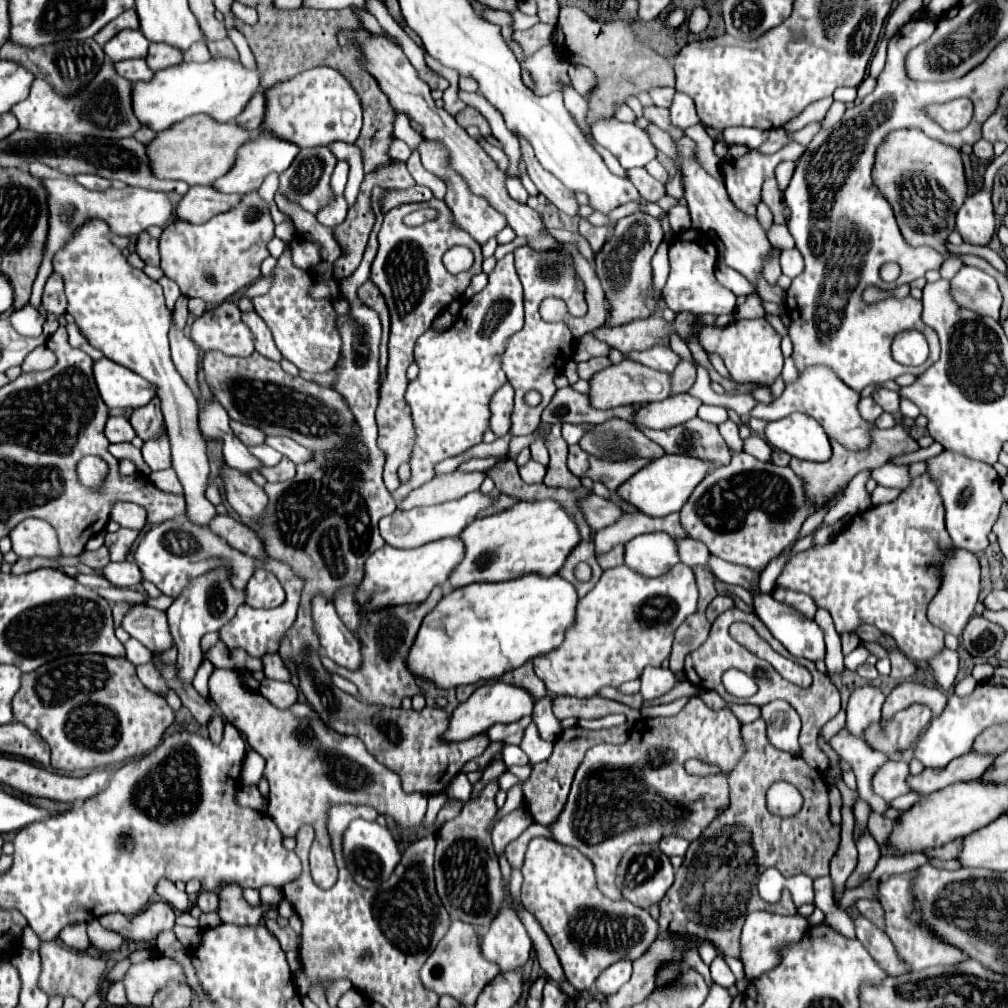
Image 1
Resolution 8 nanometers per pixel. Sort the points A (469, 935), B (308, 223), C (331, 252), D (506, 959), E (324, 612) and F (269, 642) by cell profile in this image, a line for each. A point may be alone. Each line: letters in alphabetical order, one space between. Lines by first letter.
A
B C
D
E
F

